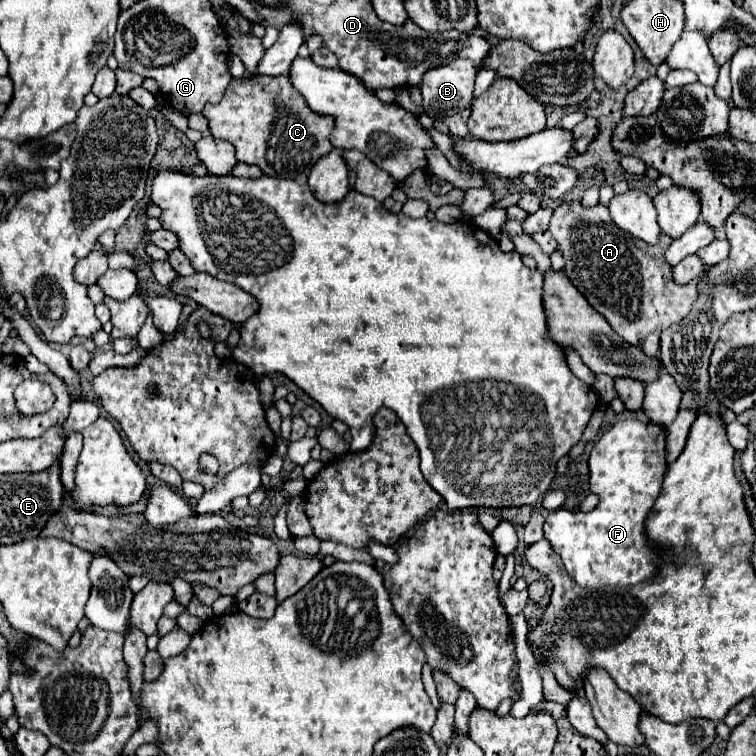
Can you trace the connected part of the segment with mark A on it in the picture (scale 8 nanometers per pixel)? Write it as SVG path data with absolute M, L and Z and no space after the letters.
M565 201L561 203L551 217L549 231L553 233L555 241L559 243L563 257L565 257L565 273L571 279L571 283L585 295L585 299L595 307L597 313L601 313L613 331L631 347L639 347L647 357L659 355L659 335L671 327L673 323L679 323L691 309L697 297L697 281L703 277L703 273L691 281L691 285L675 285L671 283L671 267L663 261L663 249L671 243L671 239L661 237L659 245L649 245L647 249L637 247L637 239L629 233L623 233L617 229L617 225L609 217L609 209L605 205L595 205L591 209L583 209L579 201Z

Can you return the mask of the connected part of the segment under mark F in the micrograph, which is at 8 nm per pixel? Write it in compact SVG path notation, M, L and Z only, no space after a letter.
M639 419L617 421L591 449L589 487L599 495L599 505L589 513L551 511L543 533L561 555L567 573L577 585L599 589L603 585L637 585L655 577L661 555L647 541L645 517L653 507L667 471L665 429Z

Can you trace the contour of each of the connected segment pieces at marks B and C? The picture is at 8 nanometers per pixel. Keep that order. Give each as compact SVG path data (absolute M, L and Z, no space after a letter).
M455 59L447 65L429 69L419 83L427 115L443 119L469 107L473 99L475 75L477 67L467 59Z
M285 75L233 79L229 83L223 99L215 105L207 103L203 109L203 115L209 121L209 129L211 129L213 137L227 139L235 147L237 161L247 163L247 165L257 165L263 171L263 175L269 175L269 177L293 179L293 181L305 183L311 167L333 149L333 145L329 141L329 133L333 129L333 119L311 113L311 109L307 109L307 103L303 101L303 97L299 97L299 93L295 93L293 85L289 83L289 77L285 77Z

